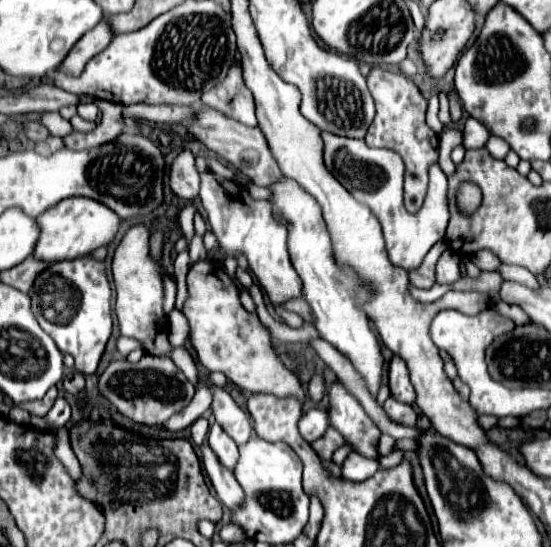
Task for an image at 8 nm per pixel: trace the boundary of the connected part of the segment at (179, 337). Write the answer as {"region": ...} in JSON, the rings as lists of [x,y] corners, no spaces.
{"region":[[[174,309],[168,317],[168,323],[170,323],[170,343],[172,345],[184,345],[184,339],[190,331],[190,325],[188,325],[188,319],[184,317],[184,313]]]}

